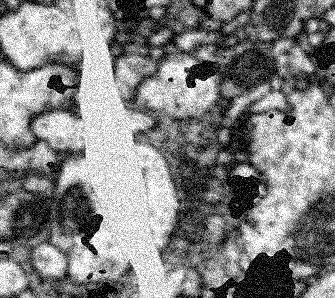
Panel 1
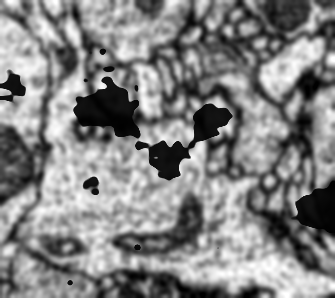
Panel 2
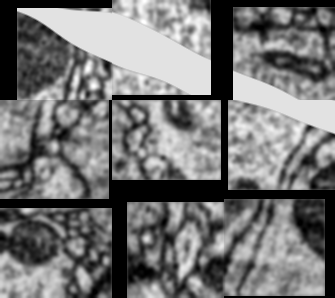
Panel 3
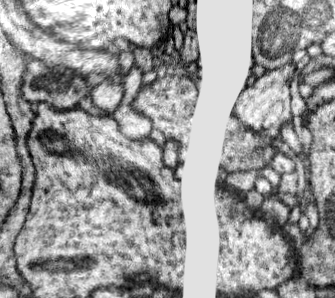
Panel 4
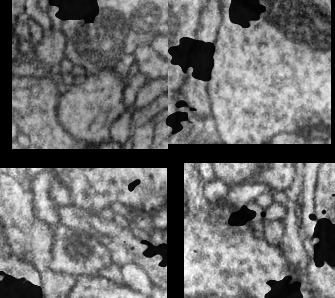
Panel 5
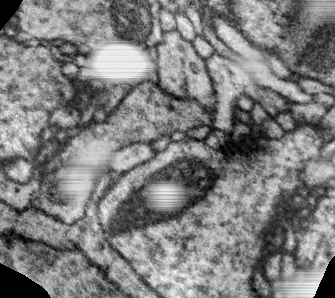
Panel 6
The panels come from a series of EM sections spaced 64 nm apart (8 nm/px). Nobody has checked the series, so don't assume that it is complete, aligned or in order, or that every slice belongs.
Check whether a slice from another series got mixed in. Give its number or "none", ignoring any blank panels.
1

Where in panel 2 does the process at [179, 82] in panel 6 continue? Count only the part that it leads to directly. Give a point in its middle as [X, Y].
[275, 80]

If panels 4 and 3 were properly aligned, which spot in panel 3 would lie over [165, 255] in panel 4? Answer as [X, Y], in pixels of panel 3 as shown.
[189, 28]

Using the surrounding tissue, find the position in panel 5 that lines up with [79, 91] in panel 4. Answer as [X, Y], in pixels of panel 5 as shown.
[107, 259]

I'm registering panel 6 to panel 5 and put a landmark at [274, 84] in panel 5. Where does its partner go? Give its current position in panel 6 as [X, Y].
[218, 248]

